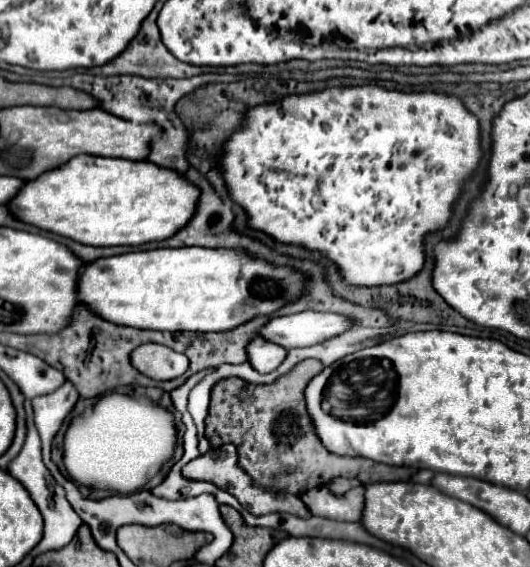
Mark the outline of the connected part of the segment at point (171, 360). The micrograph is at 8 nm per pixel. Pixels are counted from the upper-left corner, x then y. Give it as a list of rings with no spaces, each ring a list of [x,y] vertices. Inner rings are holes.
[[[159,343],[139,345],[131,353],[131,363],[137,371],[155,381],[169,381],[181,377],[189,369],[189,359],[183,353],[177,353]]]

